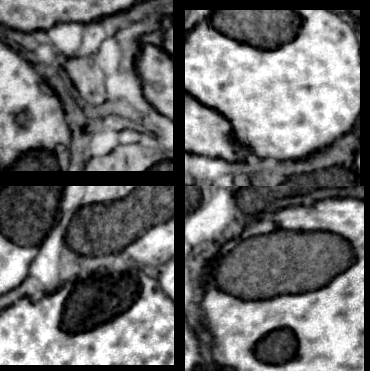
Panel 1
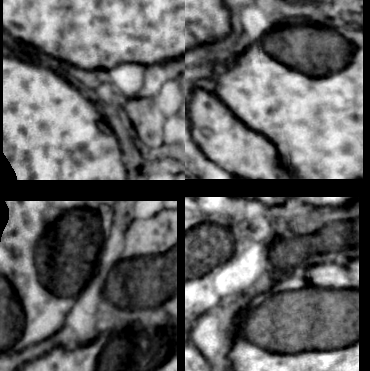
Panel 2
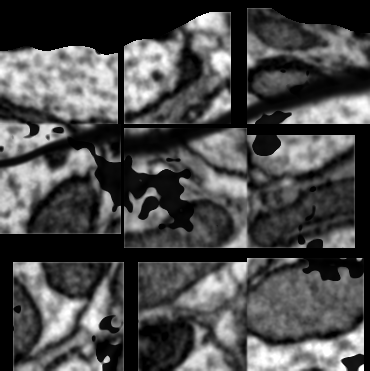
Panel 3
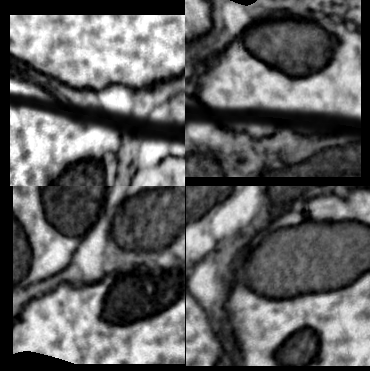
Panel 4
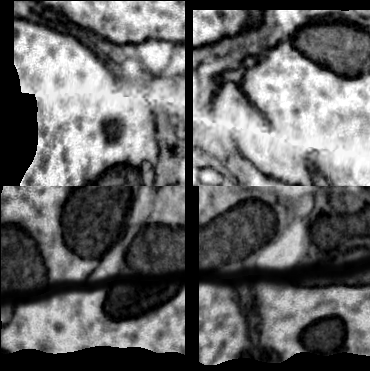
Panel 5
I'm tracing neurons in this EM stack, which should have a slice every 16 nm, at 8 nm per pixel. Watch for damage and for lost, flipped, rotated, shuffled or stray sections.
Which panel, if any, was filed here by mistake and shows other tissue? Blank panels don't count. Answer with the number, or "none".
none

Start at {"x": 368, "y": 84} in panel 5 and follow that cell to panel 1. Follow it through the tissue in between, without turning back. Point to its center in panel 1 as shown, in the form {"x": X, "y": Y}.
{"x": 284, "y": 104}

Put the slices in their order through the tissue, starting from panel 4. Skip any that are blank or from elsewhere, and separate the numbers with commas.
4, 2, 1, 5, 3

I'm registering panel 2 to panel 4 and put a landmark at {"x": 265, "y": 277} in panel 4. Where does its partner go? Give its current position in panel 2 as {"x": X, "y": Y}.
{"x": 268, "y": 333}

